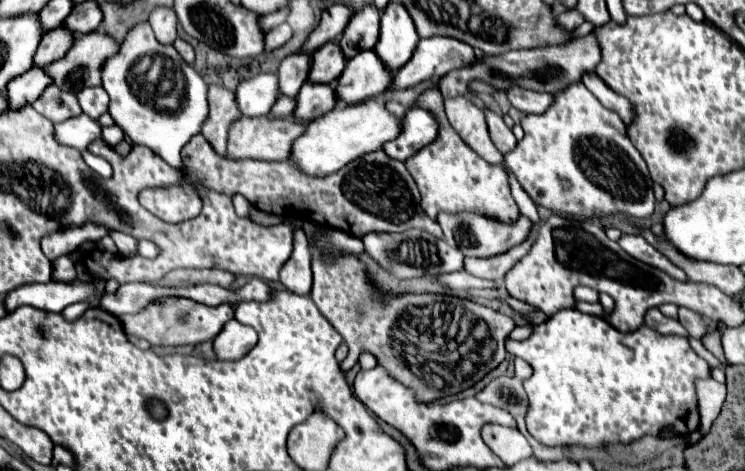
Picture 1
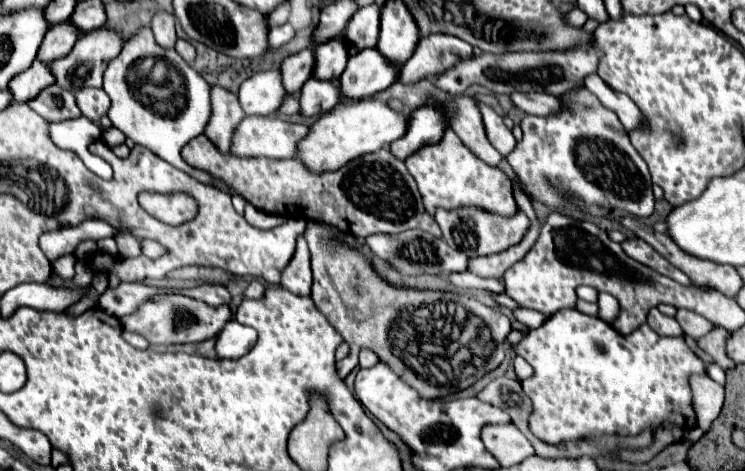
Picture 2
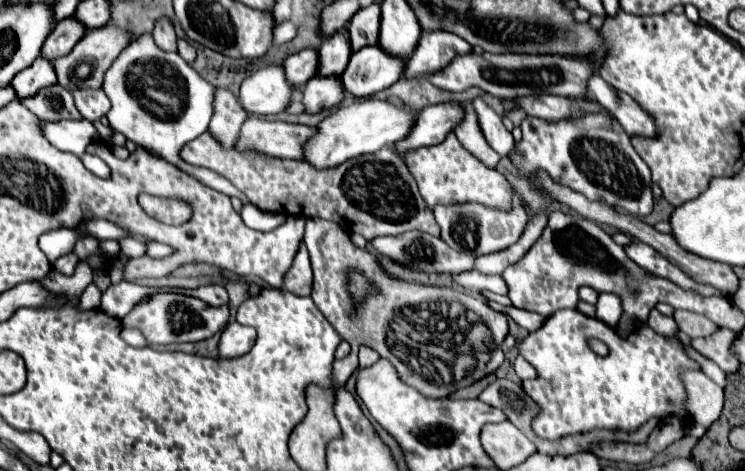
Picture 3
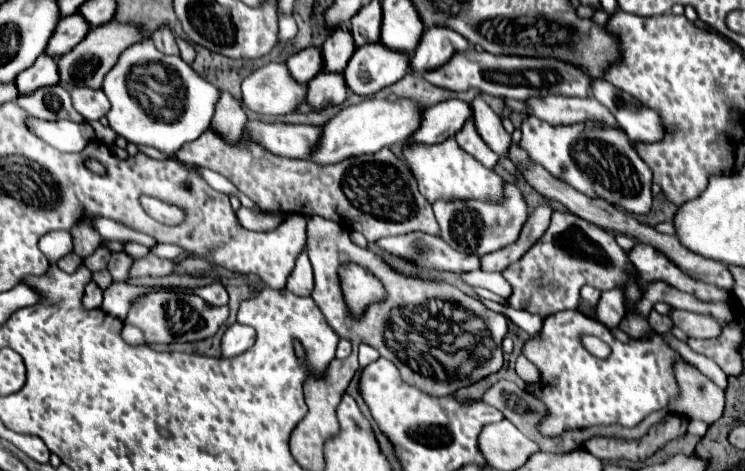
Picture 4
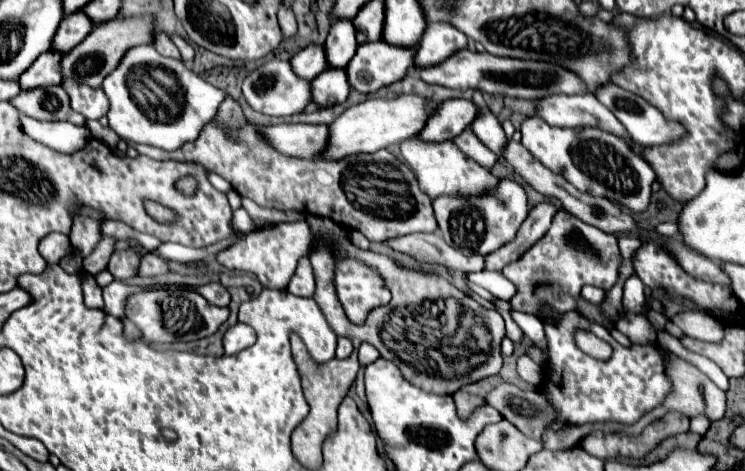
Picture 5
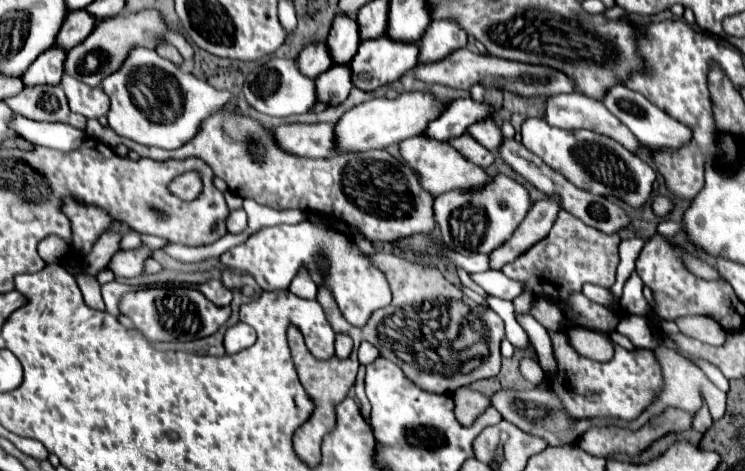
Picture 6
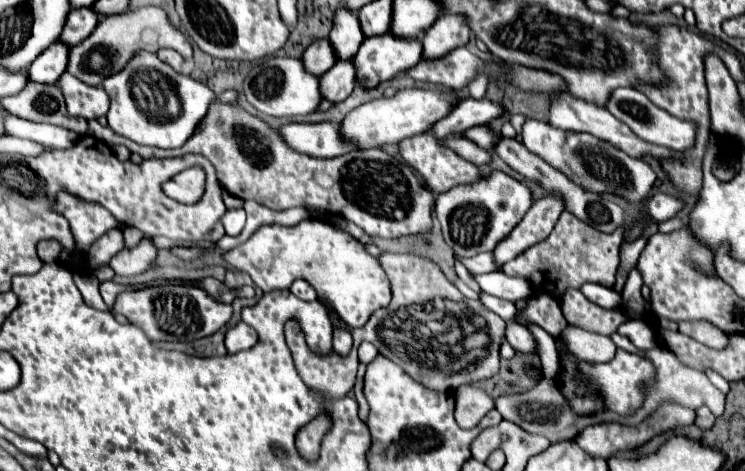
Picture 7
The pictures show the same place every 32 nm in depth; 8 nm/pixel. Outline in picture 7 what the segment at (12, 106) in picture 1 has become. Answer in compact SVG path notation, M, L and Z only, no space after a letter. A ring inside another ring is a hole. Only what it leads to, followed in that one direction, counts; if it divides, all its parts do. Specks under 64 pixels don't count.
M56 42L52 48L46 48L28 68L28 82L40 82L40 84L56 84L66 70L68 62L68 48L64 44Z

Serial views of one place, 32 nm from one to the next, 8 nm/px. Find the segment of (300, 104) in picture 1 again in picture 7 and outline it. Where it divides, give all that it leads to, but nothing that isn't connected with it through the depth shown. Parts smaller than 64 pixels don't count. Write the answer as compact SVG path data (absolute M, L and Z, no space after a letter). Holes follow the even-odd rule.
M352 60L336 62L328 72L324 72L324 76L320 76L320 94L324 100L330 100L332 104L346 100L354 86L356 80L352 72Z

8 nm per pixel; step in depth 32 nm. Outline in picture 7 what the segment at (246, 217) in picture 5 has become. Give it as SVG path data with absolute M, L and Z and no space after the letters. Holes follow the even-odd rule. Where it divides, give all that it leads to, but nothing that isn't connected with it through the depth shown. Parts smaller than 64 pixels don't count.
M236 208L236 210L228 210L226 216L224 216L224 228L226 228L226 234L228 236L238 236L242 232L246 224L246 212L242 208Z

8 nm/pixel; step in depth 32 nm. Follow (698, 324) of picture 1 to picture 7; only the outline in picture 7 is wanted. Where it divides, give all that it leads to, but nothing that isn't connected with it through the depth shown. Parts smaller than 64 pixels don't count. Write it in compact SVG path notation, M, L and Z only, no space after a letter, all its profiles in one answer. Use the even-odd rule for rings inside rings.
M682 320L678 322L678 328L682 334L694 338L694 340L700 340L702 344L710 346L710 348L724 348L724 344L728 344L728 336L724 336L724 332L720 328L716 328L714 324L710 322L704 322L704 320Z

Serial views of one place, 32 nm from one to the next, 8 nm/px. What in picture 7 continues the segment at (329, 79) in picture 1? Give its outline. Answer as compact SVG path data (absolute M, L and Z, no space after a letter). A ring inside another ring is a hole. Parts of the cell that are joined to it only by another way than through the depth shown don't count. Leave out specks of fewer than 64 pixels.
M340 8L334 16L334 28L330 32L330 44L338 60L352 60L358 52L364 36L360 32L360 20L356 12Z

